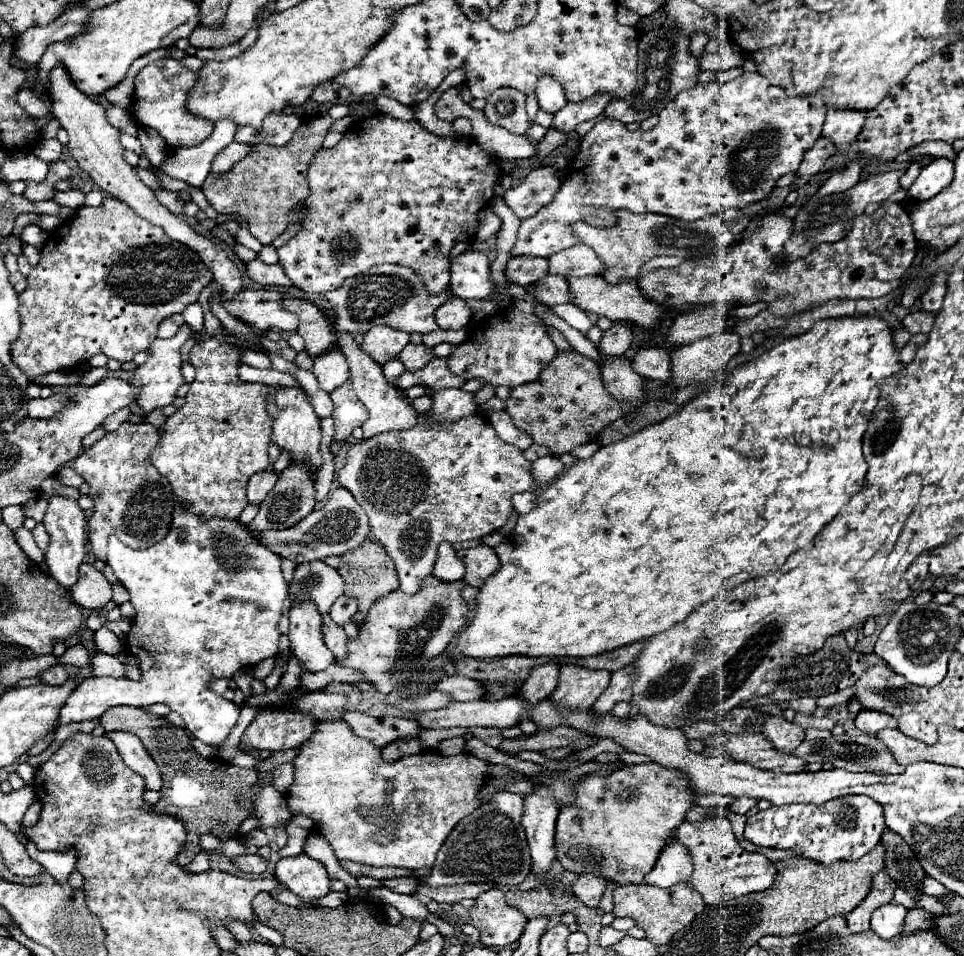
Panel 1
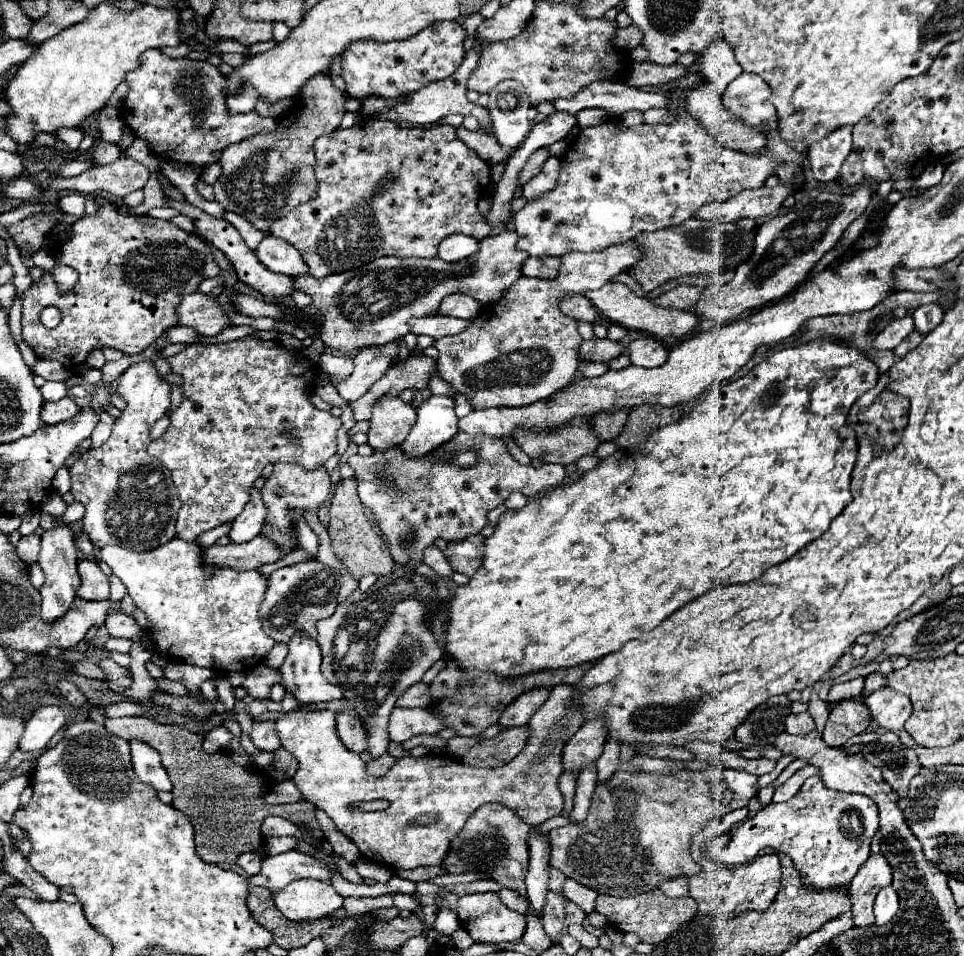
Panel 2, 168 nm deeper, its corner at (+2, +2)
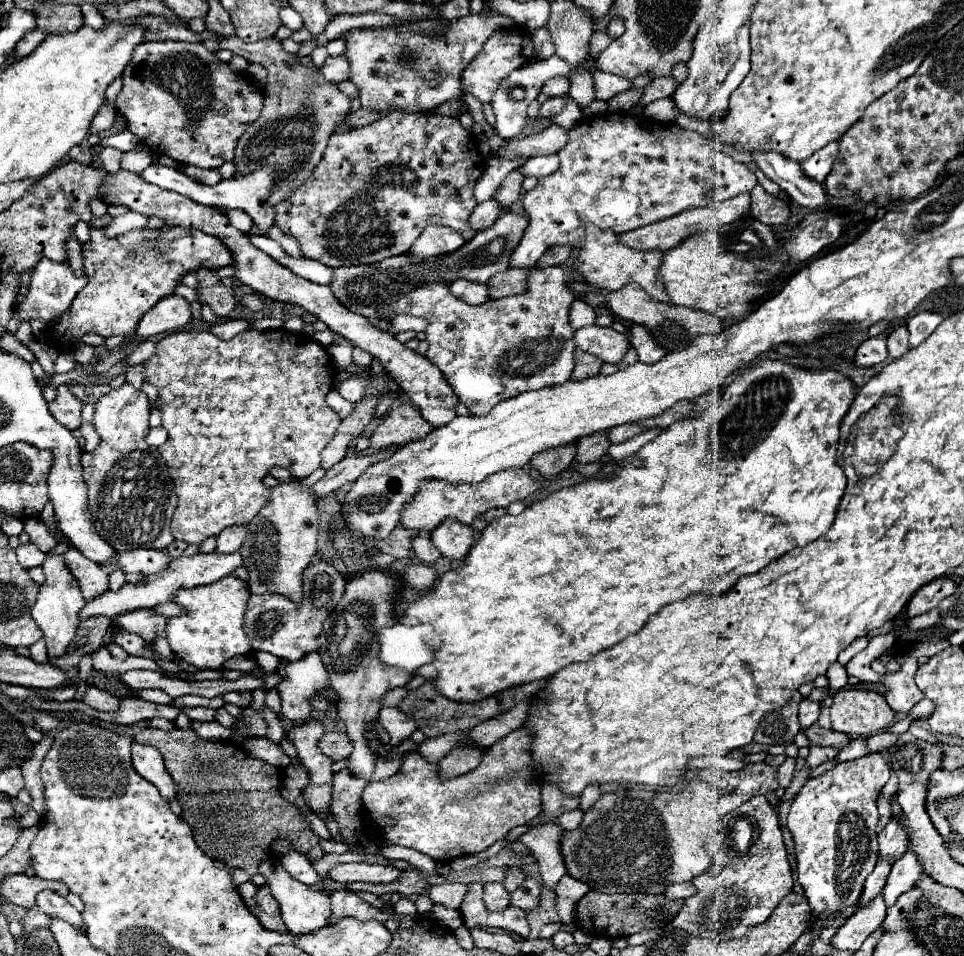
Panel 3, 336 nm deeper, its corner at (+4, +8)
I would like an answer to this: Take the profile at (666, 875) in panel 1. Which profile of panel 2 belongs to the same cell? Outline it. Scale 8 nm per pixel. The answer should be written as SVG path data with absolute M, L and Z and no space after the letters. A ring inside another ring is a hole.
M675 876L675 878L667 878L659 882L659 888L667 894L667 896L685 896L687 894L687 876Z

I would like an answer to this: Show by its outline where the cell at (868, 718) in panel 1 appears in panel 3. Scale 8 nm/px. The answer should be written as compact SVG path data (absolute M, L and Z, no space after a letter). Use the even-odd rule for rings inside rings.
M909 656L899 668L899 672L881 676L881 680L877 680L889 688L885 698L891 708L895 708L895 712L901 716L907 714L923 698L923 692L915 684L915 672L918 668L918 659Z

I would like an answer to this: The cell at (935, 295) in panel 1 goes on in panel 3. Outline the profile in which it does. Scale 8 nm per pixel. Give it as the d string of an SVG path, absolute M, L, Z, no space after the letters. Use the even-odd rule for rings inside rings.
M919 312L919 314L911 316L907 320L907 328L909 328L909 334L911 334L909 336L911 348L917 348L923 340L927 340L933 334L933 330L941 324L941 320L943 318L935 312Z

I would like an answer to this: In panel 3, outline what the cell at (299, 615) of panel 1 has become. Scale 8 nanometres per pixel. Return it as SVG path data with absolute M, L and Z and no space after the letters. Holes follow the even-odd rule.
M319 654L305 656L305 660L287 662L287 666L279 668L277 672L285 676L277 688L283 702L281 714L289 722L305 722L311 714L311 704L307 704L307 696L311 696L311 692L321 692L329 682L327 670L323 668Z

